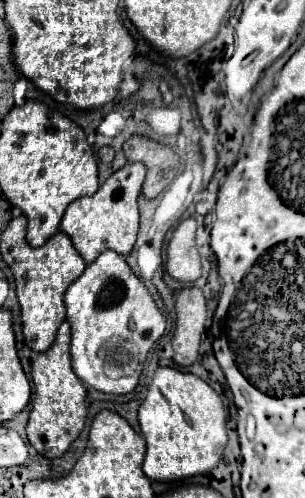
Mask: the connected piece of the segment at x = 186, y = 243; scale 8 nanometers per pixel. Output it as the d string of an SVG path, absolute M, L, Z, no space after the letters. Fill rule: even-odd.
M193 218L183 220L167 246L167 272L179 282L195 282L201 276L201 260L195 246L197 224Z

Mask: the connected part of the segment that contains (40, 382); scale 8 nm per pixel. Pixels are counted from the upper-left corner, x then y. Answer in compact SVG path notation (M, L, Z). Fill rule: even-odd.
M63 322L57 330L57 338L53 346L47 352L37 354L37 358L33 360L33 368L31 368L35 396L33 396L33 410L27 422L27 438L31 446L45 458L63 456L85 426L87 390L81 384L81 380L77 380L75 372L71 370L69 340L71 340L69 324Z

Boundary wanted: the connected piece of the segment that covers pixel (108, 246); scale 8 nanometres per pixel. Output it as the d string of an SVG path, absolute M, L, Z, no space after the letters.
M125 164L107 182L87 198L79 198L65 210L61 220L61 232L65 232L75 250L83 256L87 264L91 264L101 252L115 250L121 256L127 256L133 250L137 230L139 230L139 212L137 212L137 198L141 194L141 184L145 180L143 164Z

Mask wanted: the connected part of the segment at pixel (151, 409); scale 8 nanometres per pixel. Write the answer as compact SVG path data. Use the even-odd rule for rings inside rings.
M157 368L139 408L139 426L147 442L143 472L155 482L173 482L211 472L227 444L227 414L219 394L201 378L175 368Z

